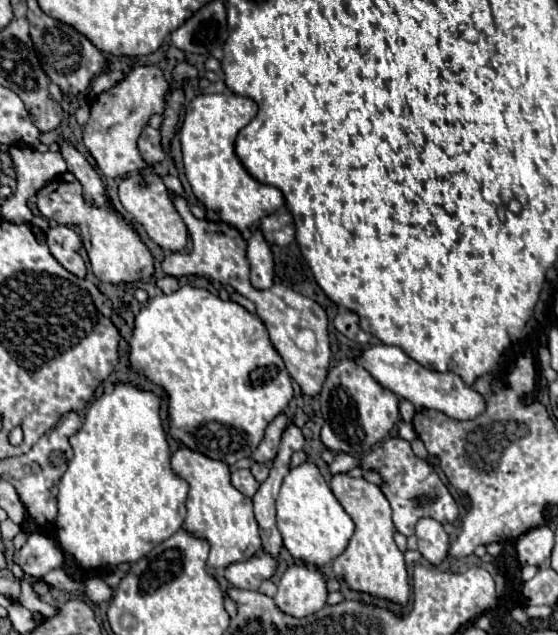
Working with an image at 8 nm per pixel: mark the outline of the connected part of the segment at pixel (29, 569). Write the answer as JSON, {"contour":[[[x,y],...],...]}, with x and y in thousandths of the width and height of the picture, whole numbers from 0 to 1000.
{"contour":[[[59,839],[48,849],[48,858],[30,871],[30,890],[41,902],[59,909],[77,909],[84,899],[113,890],[113,871],[88,846]]]}

